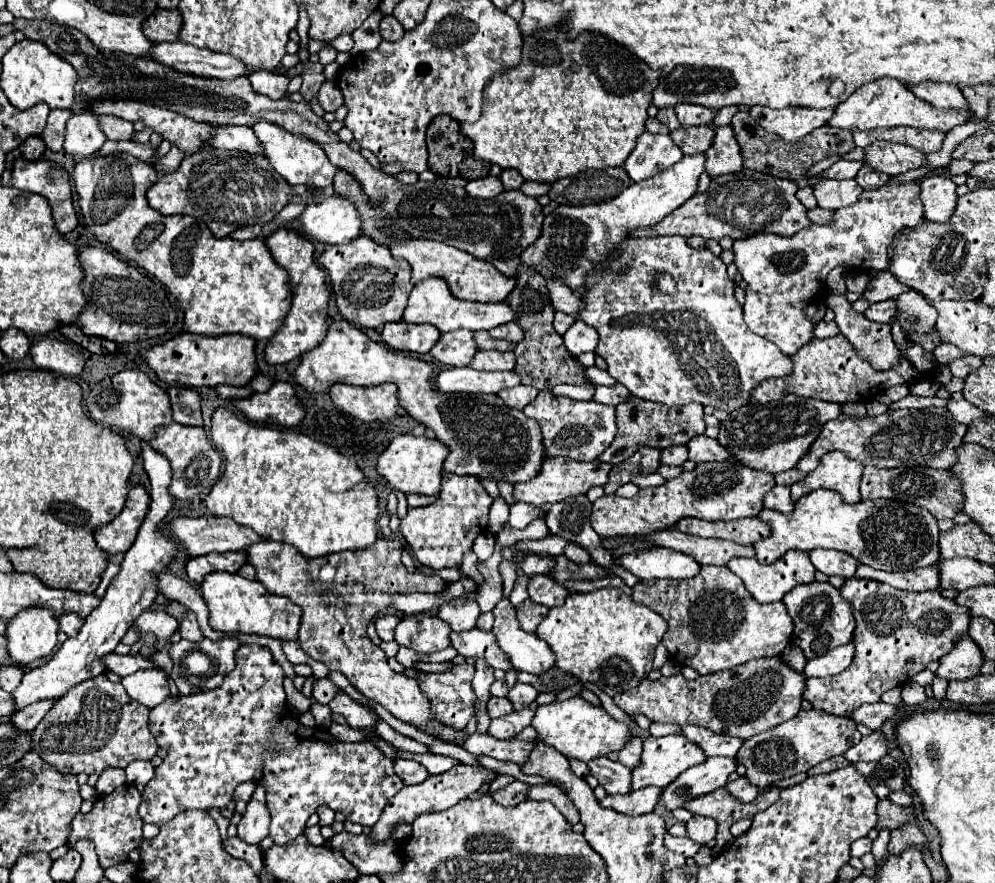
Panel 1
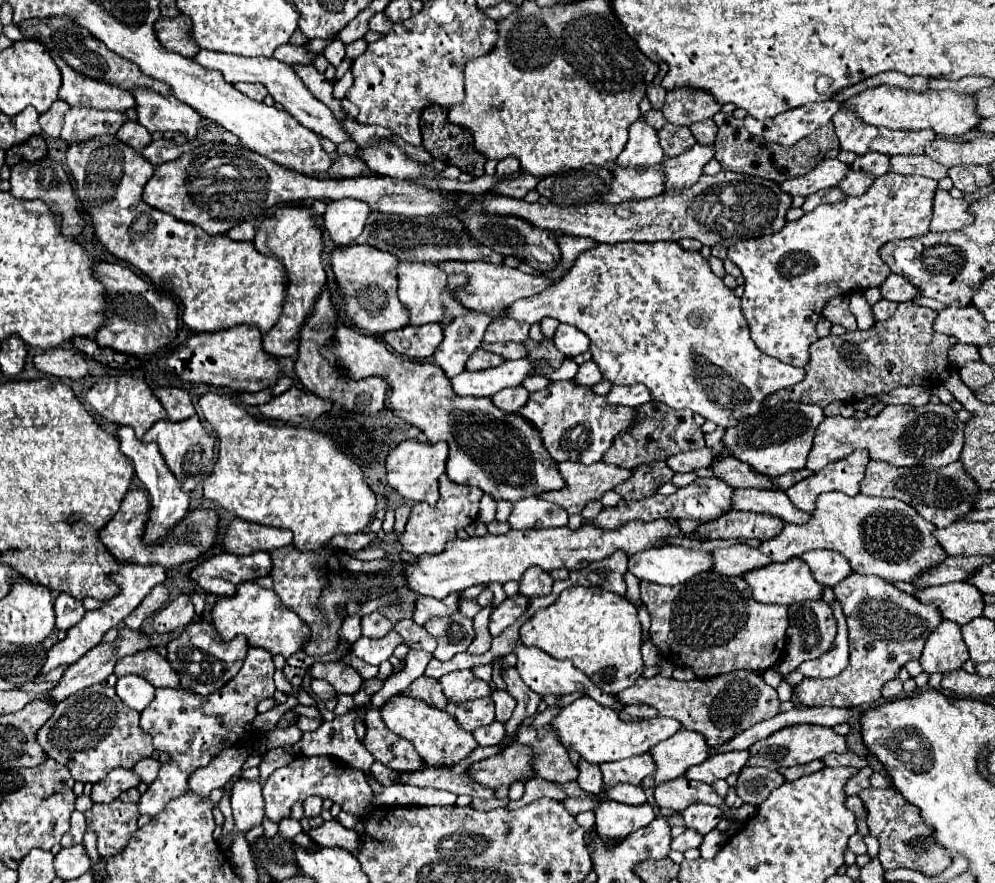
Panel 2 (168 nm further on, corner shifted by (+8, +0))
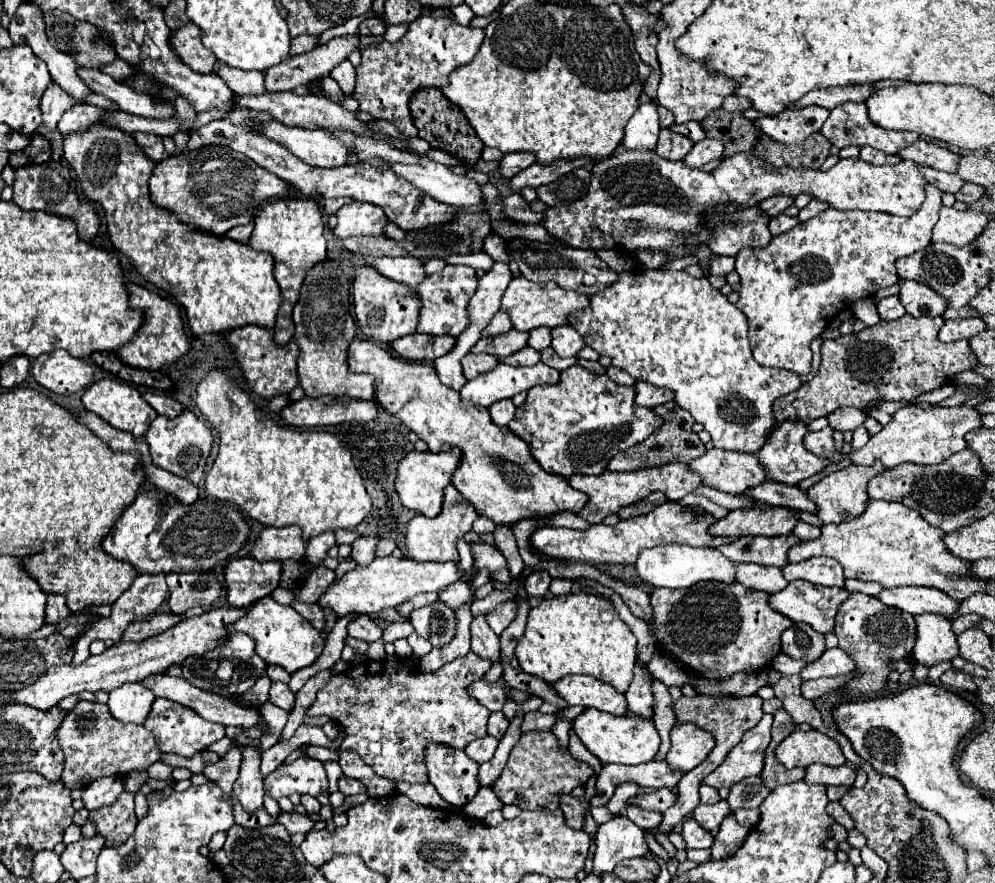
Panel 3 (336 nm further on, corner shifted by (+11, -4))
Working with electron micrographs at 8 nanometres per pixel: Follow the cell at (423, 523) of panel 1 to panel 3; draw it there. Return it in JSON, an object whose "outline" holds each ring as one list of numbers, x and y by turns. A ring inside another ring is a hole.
{"outline":[[448,485,444,489,444,503,442,503,440,515,436,515,434,519,424,517,424,515,416,515,408,523,408,527,406,527,406,555,414,561,442,561,442,563,444,561,456,561,458,559,456,541,472,529,472,521,476,517,478,517,478,513,472,509,470,501,464,499,456,491,456,487]]}

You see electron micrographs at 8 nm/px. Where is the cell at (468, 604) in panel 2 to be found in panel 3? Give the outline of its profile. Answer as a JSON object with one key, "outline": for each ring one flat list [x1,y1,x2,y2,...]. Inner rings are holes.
{"outline":[[458,581,440,593,440,601,446,603,450,609,458,609,458,607,474,601,474,591,470,589,470,585,466,581]]}

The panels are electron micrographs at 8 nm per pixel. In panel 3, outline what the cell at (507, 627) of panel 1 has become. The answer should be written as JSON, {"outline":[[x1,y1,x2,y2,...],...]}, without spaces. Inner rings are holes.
{"outline":[[566,675,560,681,548,683,568,705,594,707,608,711,612,715,626,713,626,699,622,693,614,691,610,685,598,681,590,675]]}

